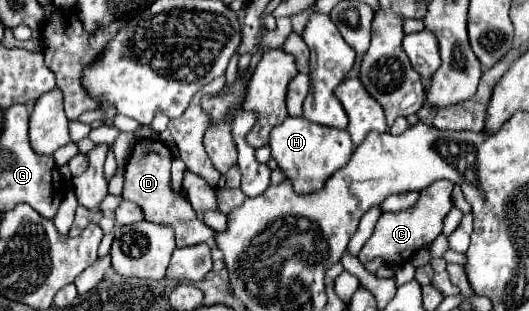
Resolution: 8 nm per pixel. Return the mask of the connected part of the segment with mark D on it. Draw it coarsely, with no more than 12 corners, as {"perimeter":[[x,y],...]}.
{"perimeter":[[139,140],[123,198],[145,220],[175,228],[177,246],[213,242],[189,200],[171,188],[173,152]]}

